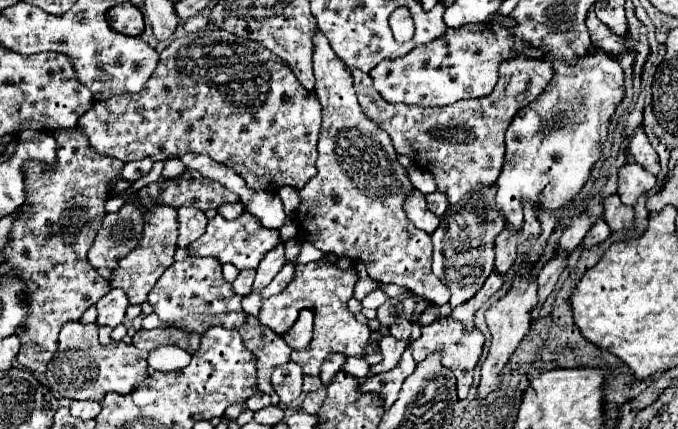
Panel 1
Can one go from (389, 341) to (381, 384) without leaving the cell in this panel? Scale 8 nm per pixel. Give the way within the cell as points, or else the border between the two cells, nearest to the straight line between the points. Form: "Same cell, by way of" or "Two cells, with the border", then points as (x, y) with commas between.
Two cells, with the border (370, 375), (388, 372), (391, 368), (394, 368), (401, 359), (403, 352), (409, 347)

